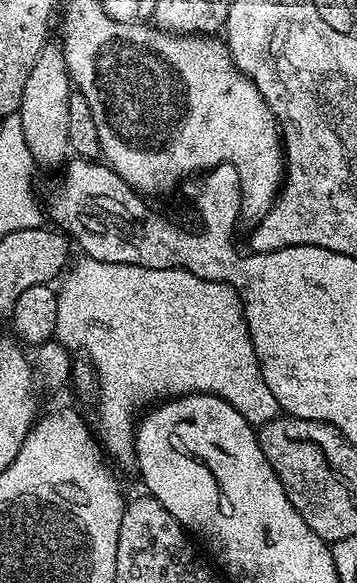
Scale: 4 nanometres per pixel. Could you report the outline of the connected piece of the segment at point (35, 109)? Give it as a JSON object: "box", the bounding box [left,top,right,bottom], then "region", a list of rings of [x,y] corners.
{"box":[16,41,72,168],"region":[[[50,41],[42,49],[42,53],[38,53],[38,61],[34,61],[30,77],[26,77],[22,101],[16,114],[17,119],[22,121],[22,133],[25,134],[27,149],[37,166],[59,168],[69,156],[69,97],[72,90],[72,78],[68,75],[61,48]]]}

